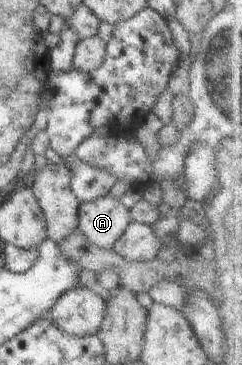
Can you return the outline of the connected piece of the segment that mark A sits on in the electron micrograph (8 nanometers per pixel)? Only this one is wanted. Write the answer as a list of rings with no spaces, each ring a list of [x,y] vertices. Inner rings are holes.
[[[109,195],[94,202],[81,203],[77,232],[101,249],[113,249],[132,223],[131,212],[121,201]]]

